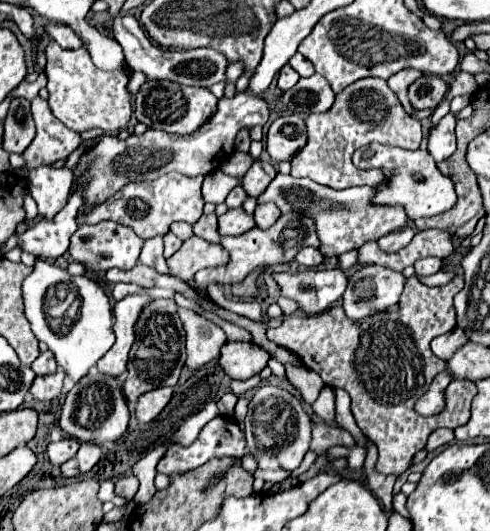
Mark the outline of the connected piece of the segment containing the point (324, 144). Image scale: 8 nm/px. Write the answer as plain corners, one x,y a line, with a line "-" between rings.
367,77
355,81
345,91
337,93
335,107
323,115
309,115
305,119
307,125
307,145
291,159
291,175
293,177
309,177
319,185
327,185
333,189
347,189
357,185
375,187
379,179
383,179
381,171
369,169
361,171
351,163
351,155
355,149
369,145
373,141
395,145
401,149
419,149
421,143
421,123
407,115
397,99
397,95
387,87
387,81

